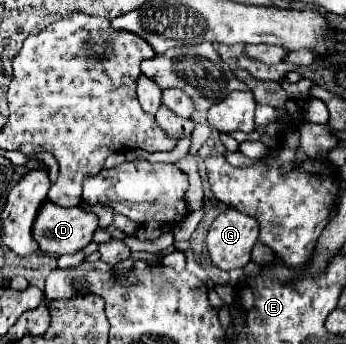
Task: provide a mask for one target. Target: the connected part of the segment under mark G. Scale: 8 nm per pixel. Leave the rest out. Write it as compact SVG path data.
M223 211L207 231L211 263L223 271L243 269L251 261L251 249L259 237L259 223L241 211Z

